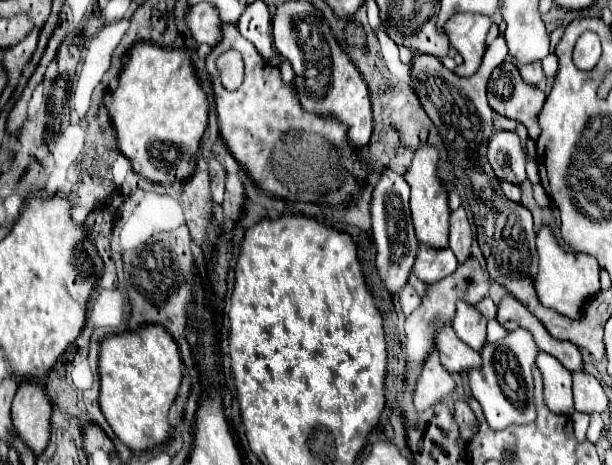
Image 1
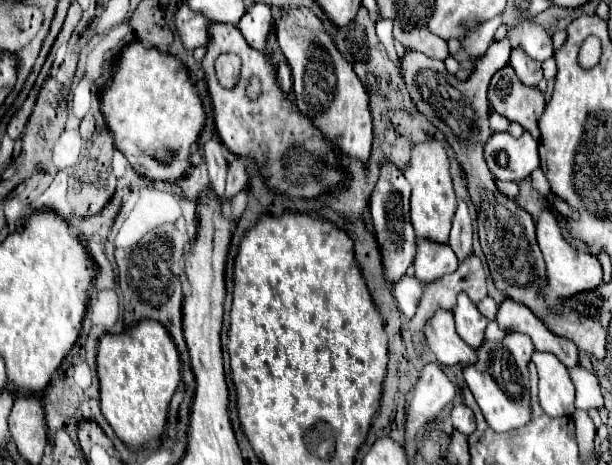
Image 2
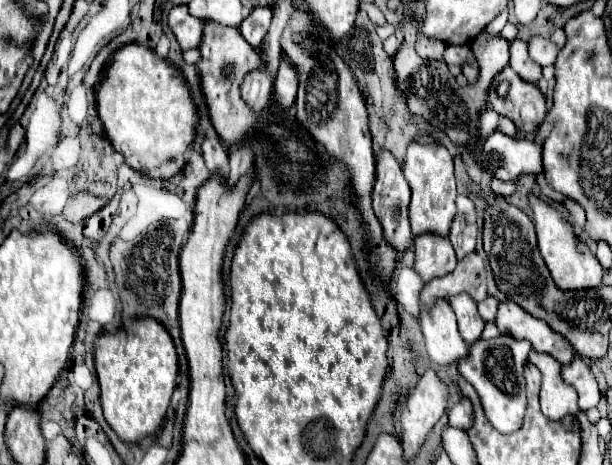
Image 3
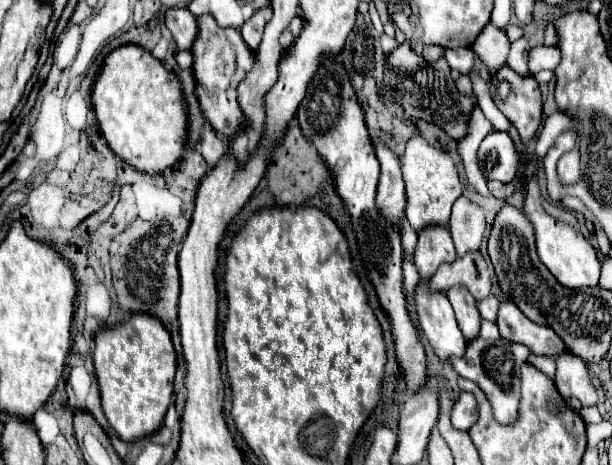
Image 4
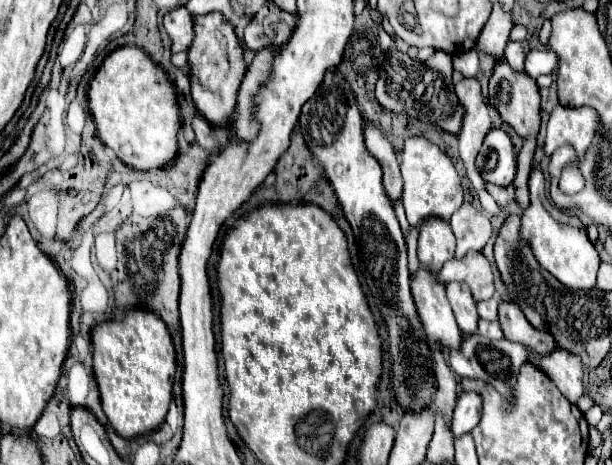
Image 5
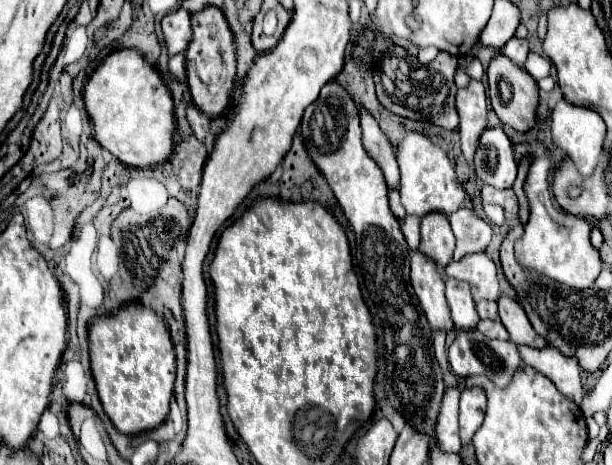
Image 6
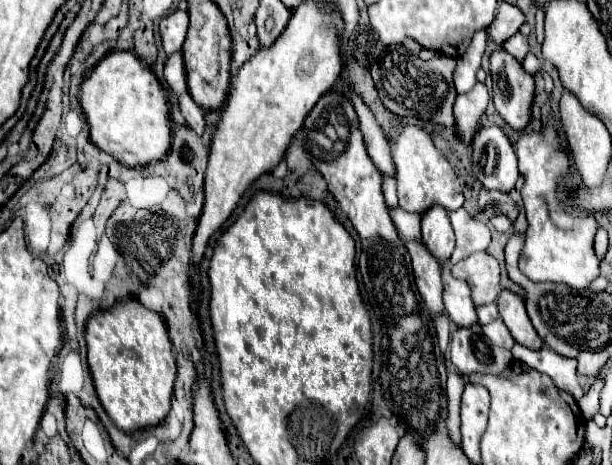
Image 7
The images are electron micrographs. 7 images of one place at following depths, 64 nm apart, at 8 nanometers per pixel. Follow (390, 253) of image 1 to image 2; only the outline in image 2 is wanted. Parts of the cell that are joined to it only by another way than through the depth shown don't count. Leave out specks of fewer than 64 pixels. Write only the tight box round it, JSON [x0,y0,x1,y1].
[370,162,416,284]

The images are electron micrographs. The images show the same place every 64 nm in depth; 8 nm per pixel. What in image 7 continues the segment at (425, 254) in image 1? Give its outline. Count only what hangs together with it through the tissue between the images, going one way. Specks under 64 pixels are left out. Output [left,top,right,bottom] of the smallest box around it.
[422,206,454,262]

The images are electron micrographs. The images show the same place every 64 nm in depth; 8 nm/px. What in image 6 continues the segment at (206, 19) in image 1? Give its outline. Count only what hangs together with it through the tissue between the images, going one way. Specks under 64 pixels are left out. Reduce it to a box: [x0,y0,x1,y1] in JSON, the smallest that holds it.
[162,8,192,54]

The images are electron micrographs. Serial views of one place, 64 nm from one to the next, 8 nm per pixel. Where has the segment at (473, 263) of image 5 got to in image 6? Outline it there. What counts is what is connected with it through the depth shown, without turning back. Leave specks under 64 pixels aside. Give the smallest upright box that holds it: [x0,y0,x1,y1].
[444,252,500,302]

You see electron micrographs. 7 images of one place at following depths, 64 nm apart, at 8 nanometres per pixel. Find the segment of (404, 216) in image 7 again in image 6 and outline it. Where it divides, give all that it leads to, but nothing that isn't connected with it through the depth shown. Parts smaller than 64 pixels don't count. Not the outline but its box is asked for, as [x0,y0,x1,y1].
[402,216,420,252]

